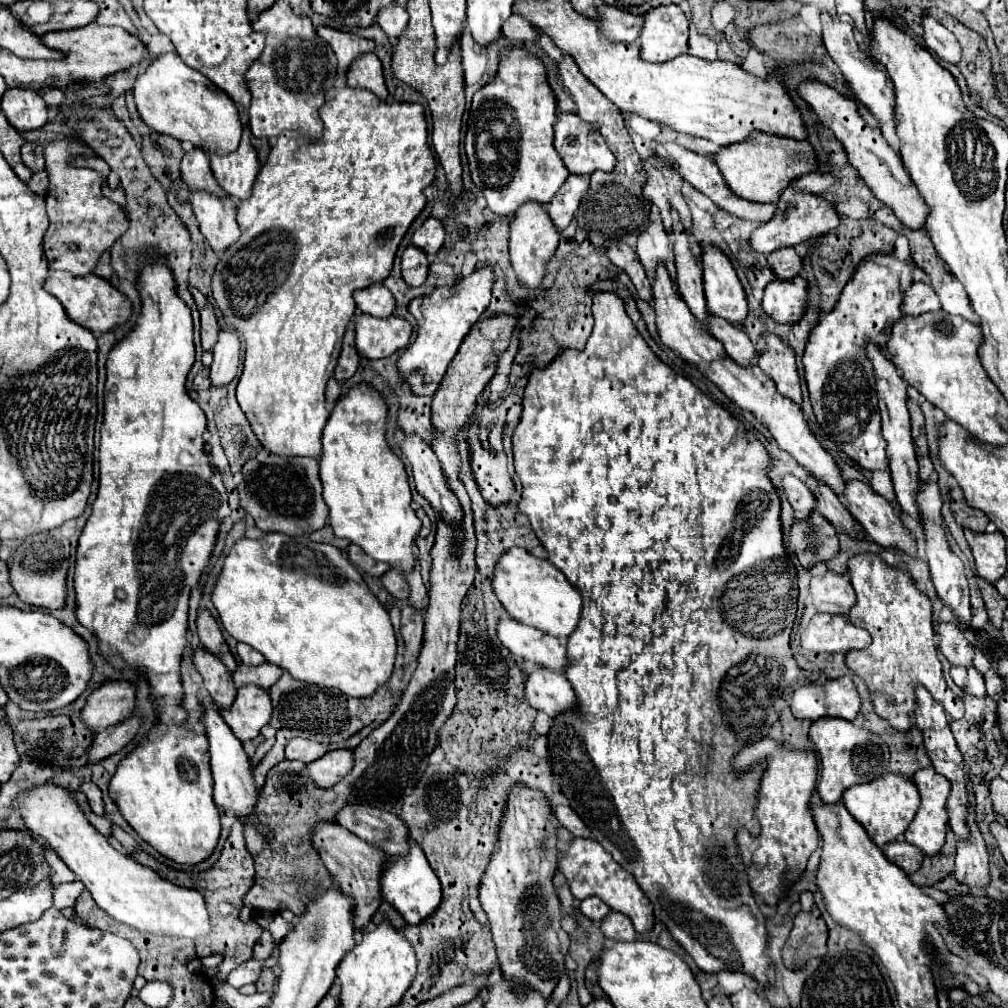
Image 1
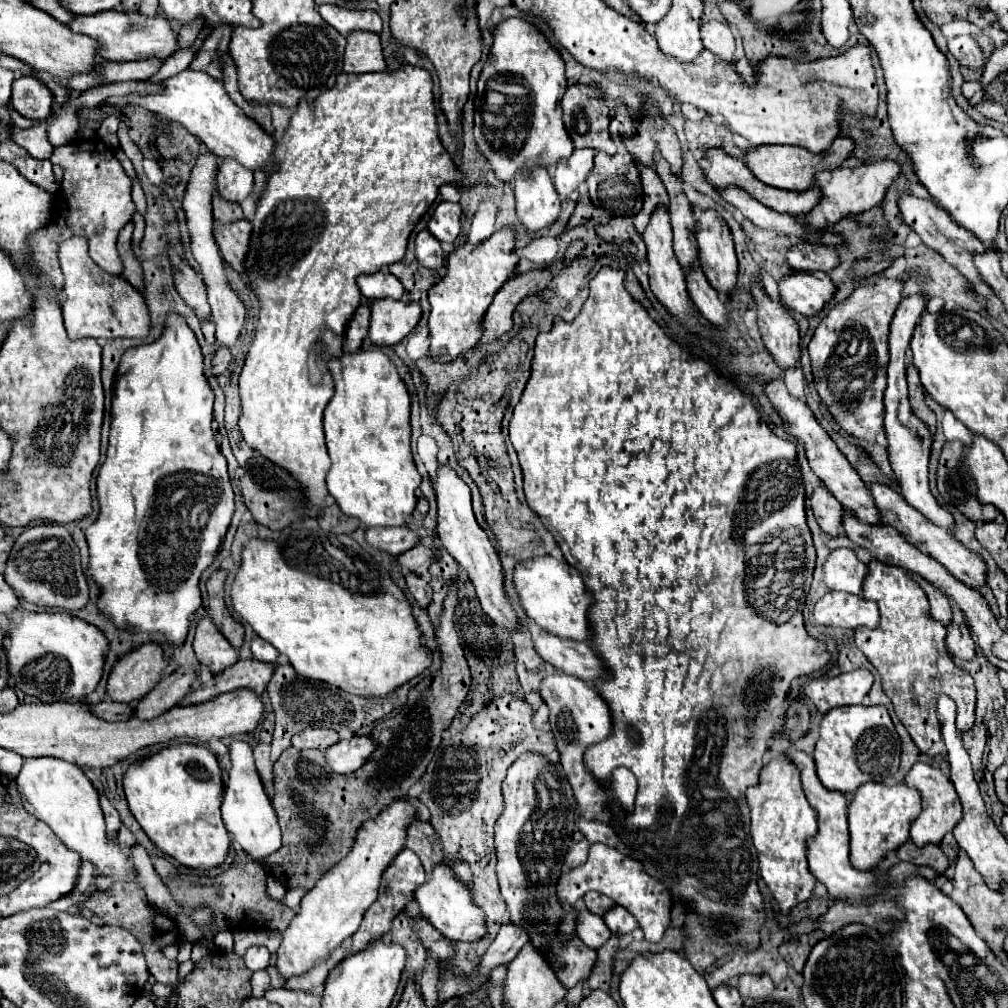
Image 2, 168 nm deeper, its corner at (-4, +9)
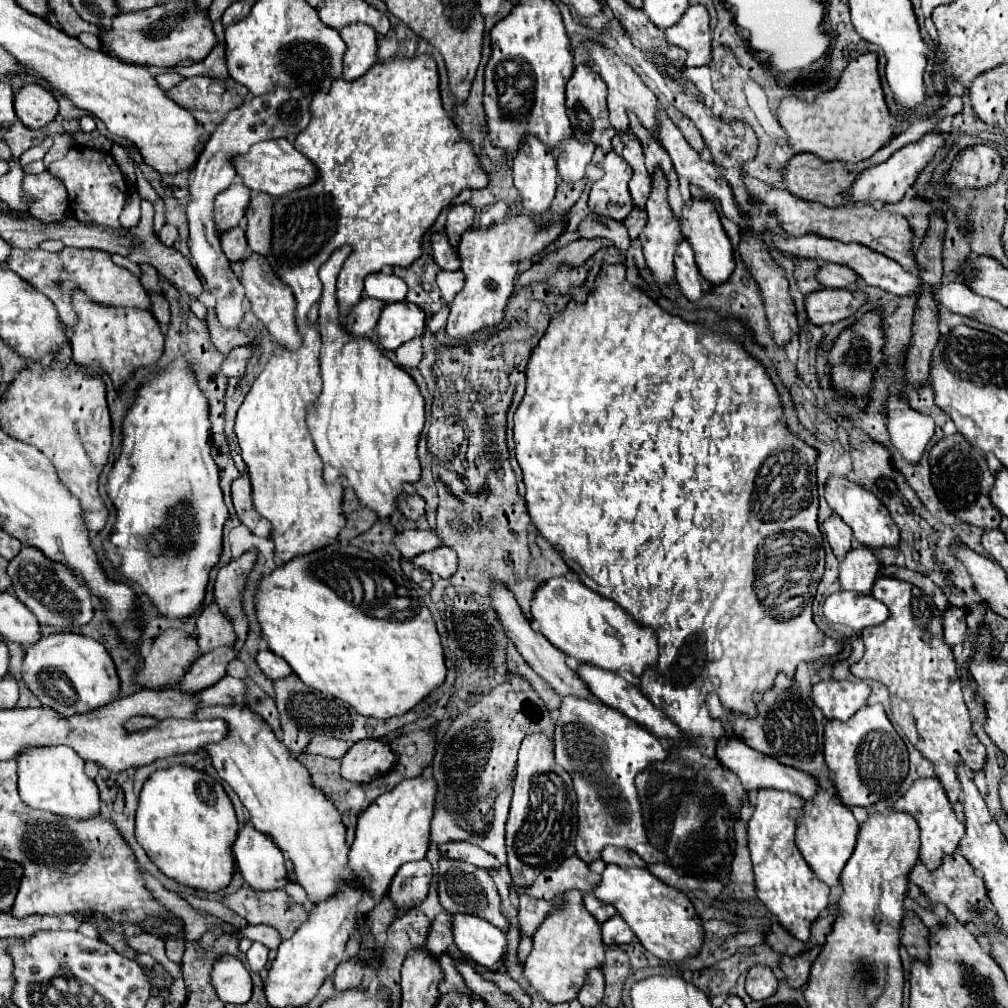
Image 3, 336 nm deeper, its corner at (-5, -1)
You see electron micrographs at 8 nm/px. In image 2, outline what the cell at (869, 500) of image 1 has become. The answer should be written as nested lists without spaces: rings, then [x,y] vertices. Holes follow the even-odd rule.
[[[874,484],[874,486],[870,486],[870,490],[872,490],[872,496],[874,496],[874,500],[876,500],[878,510],[882,510],[884,521],[890,524],[890,526],[898,528],[898,532],[900,532],[908,542],[912,542],[914,546],[918,546],[918,548],[922,548],[924,552],[928,552],[934,560],[938,560],[944,568],[948,568],[948,572],[950,572],[956,580],[964,582],[966,586],[978,590],[980,586],[986,584],[986,580],[988,580],[988,566],[986,566],[986,562],[982,560],[980,554],[976,554],[974,550],[966,548],[966,546],[964,546],[960,540],[956,540],[948,530],[942,530],[940,526],[928,522],[916,508],[912,508],[908,502],[904,502],[904,498],[902,498],[898,492],[894,492],[892,488],[882,486],[882,484]]]

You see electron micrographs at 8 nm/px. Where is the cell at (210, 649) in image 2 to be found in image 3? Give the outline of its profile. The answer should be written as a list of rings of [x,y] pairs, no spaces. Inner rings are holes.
[[[217,604],[207,606],[199,618],[197,618],[197,644],[201,648],[203,654],[207,654],[209,650],[221,648],[221,646],[233,646],[235,644],[235,632],[231,628],[231,624],[227,622],[227,618],[219,612]]]

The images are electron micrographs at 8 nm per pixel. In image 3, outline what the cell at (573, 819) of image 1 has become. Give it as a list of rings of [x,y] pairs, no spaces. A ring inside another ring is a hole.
[[[607,846],[607,848],[603,848],[601,858],[603,858],[603,862],[611,862],[611,864],[617,864],[621,868],[635,868],[635,866],[637,868],[645,868],[647,866],[635,852],[627,850],[627,848]]]

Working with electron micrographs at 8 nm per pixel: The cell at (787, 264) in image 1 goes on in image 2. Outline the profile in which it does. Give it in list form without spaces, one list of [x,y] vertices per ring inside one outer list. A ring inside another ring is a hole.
[[[798,242],[792,246],[788,254],[788,262],[796,272],[812,272],[822,270],[830,272],[840,264],[840,256],[830,246],[810,244],[810,242]]]

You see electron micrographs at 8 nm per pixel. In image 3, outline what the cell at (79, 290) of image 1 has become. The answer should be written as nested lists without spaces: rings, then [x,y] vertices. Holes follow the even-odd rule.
[[[77,288],[71,294],[71,302],[77,312],[77,324],[71,336],[73,362],[79,366],[99,364],[111,376],[115,388],[121,388],[135,368],[149,366],[163,354],[163,332],[149,310],[95,304]]]

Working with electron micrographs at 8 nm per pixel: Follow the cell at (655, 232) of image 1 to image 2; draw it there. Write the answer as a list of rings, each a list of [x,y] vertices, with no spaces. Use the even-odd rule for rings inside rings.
[[[636,162],[636,168],[640,172],[640,182],[642,182],[642,194],[644,194],[644,202],[642,202],[642,210],[636,214],[636,220],[634,220],[634,226],[638,228],[638,232],[642,232],[650,220],[650,214],[654,212],[656,206],[664,204],[668,206],[668,194],[656,174],[654,168],[650,166],[640,166]]]

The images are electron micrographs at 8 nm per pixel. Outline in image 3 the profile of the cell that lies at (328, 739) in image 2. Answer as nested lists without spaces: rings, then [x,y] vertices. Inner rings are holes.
[[[315,736],[305,752],[307,754],[321,754],[321,756],[327,756],[327,758],[341,758],[347,750],[349,750],[349,742],[345,740],[337,740],[337,738],[327,738],[327,736]]]

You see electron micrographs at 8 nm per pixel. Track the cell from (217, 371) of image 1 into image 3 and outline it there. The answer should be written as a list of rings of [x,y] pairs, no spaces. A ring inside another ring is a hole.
[[[277,88],[273,94],[265,94],[259,98],[247,98],[243,102],[243,106],[239,106],[237,110],[231,110],[225,116],[225,120],[217,126],[217,130],[207,140],[207,144],[191,172],[189,204],[187,204],[189,250],[191,250],[197,272],[203,276],[203,280],[207,284],[207,290],[217,300],[215,302],[217,320],[227,330],[233,330],[241,324],[245,294],[243,294],[243,286],[239,284],[235,270],[231,268],[231,262],[223,256],[223,250],[219,244],[219,232],[217,232],[215,220],[213,220],[215,196],[219,190],[229,188],[237,178],[237,172],[231,166],[231,156],[235,156],[239,152],[247,152],[249,146],[253,146],[255,142],[261,142],[261,140],[297,136],[303,128],[307,128],[309,120],[311,120],[309,102],[301,90]]]

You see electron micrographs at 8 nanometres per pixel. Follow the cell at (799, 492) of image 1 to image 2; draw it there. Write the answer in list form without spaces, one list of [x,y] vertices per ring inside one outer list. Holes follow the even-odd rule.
[[[824,486],[814,490],[814,494],[812,494],[812,510],[814,510],[814,516],[816,516],[818,524],[820,524],[820,528],[828,536],[838,536],[840,534],[844,510],[842,510],[842,504],[838,504]]]

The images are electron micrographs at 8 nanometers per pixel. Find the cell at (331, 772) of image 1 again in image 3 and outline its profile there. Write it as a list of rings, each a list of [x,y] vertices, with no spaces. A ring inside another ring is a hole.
[[[379,740],[355,742],[341,758],[341,776],[351,782],[371,782],[395,764],[395,756],[387,744]]]

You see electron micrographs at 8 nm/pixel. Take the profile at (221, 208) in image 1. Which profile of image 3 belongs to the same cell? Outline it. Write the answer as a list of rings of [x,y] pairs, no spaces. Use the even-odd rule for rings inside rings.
[[[251,252],[243,264],[241,264],[241,276],[239,276],[243,288],[245,288],[245,298],[251,302],[251,310],[253,314],[265,324],[265,328],[269,330],[269,334],[273,336],[273,340],[277,344],[283,344],[287,348],[299,348],[301,344],[301,336],[297,334],[297,328],[295,328],[295,298],[293,298],[293,292],[273,276],[271,268],[267,268],[267,260],[257,254],[257,252]],[[261,270],[263,270],[263,278],[261,278]]]

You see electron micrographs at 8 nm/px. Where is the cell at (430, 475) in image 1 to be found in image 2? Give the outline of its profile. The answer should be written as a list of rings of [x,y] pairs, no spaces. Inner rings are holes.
[[[440,466],[438,476],[434,480],[434,492],[438,500],[438,536],[442,546],[456,558],[456,562],[466,570],[470,582],[476,588],[478,600],[482,604],[482,610],[490,616],[490,620],[504,628],[504,630],[518,630],[518,614],[512,608],[506,592],[504,592],[504,574],[502,574],[502,564],[498,560],[498,554],[494,546],[490,544],[486,532],[478,526],[474,512],[472,512],[472,498],[470,498],[470,488],[448,468]]]

